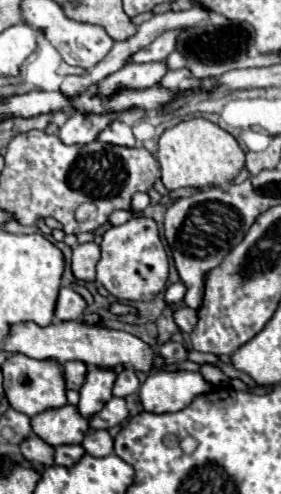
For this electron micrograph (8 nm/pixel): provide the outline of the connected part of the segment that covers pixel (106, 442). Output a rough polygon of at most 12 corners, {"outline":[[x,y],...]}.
{"outline":[[92,430],[82,446],[92,456],[114,452],[112,436],[106,430]]}

